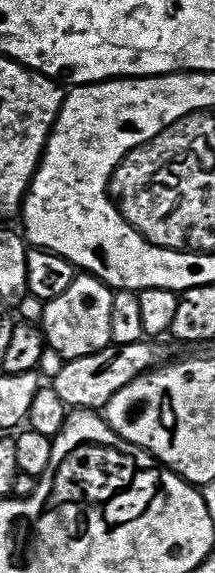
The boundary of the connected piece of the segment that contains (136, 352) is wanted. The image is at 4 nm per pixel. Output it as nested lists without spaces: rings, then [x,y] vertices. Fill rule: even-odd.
[[[144,338],[132,344],[115,344],[110,348],[85,358],[68,360],[55,376],[53,387],[61,402],[71,410],[103,410],[108,402],[138,376],[145,376],[156,368],[164,367],[172,359],[171,352],[163,342],[152,342]]]

